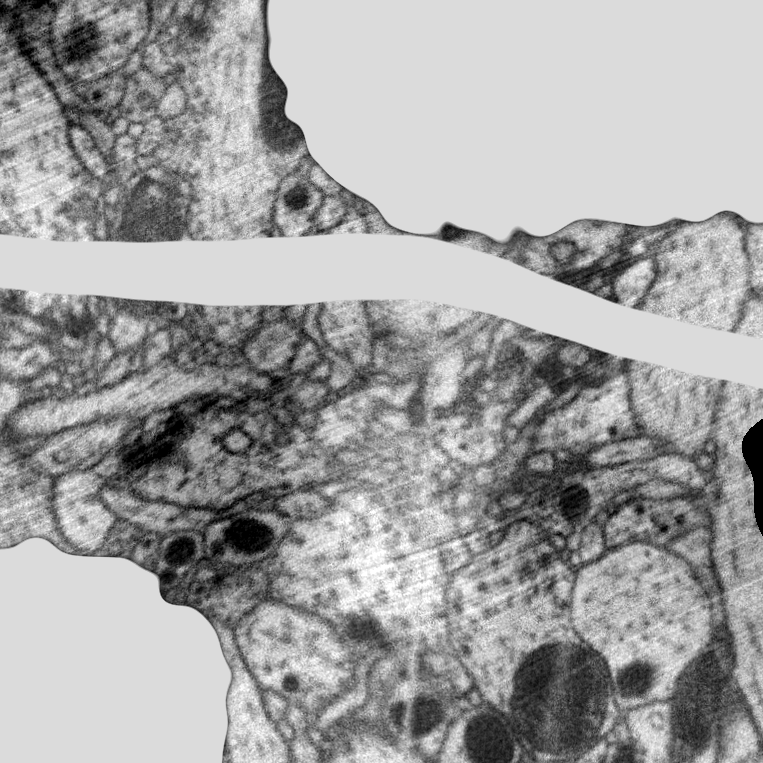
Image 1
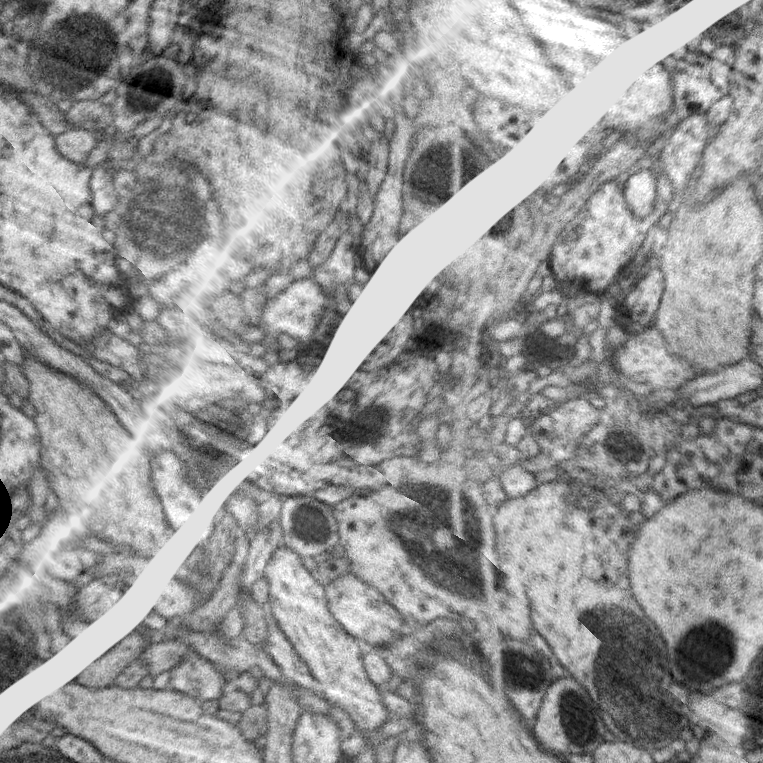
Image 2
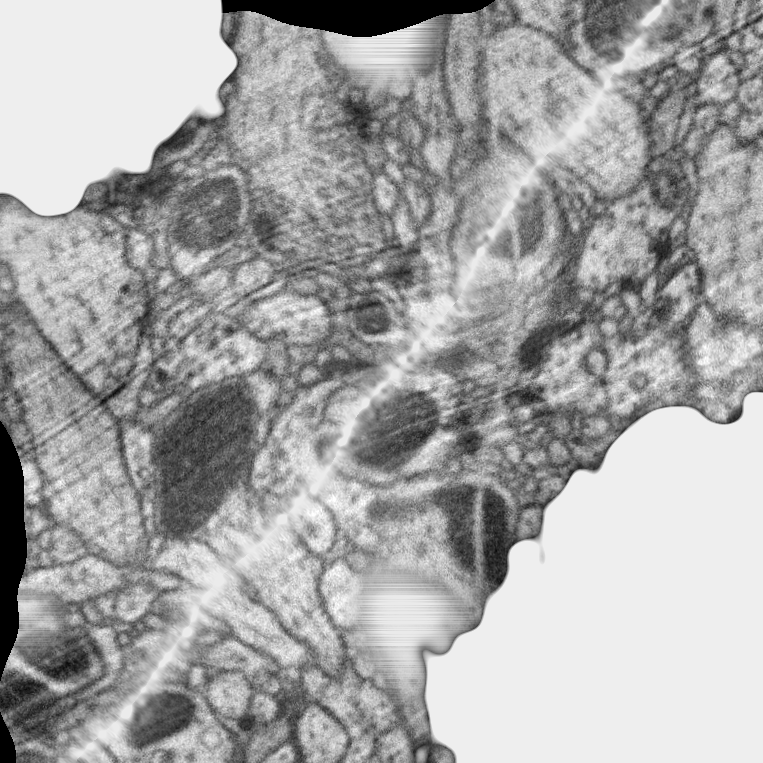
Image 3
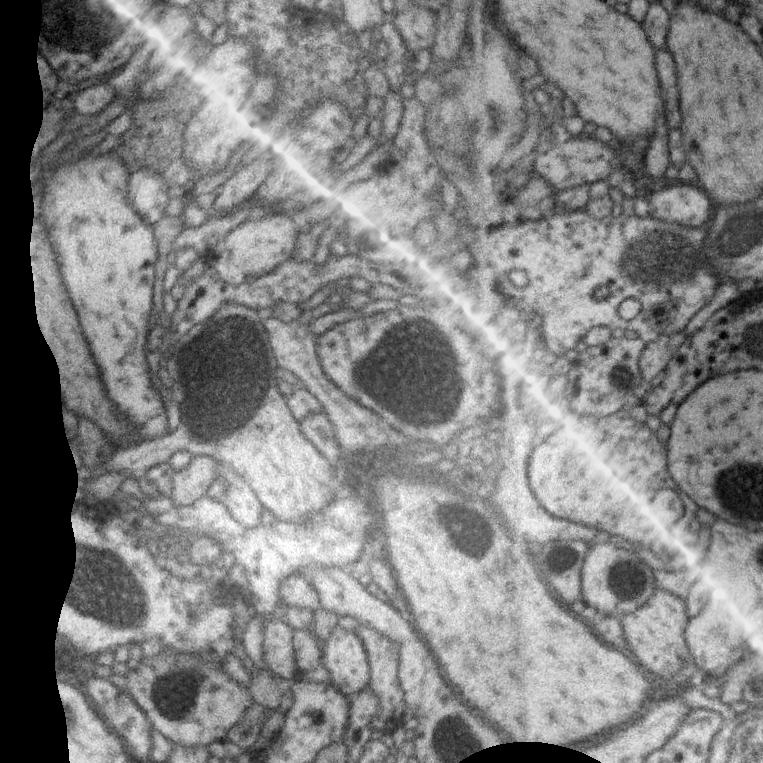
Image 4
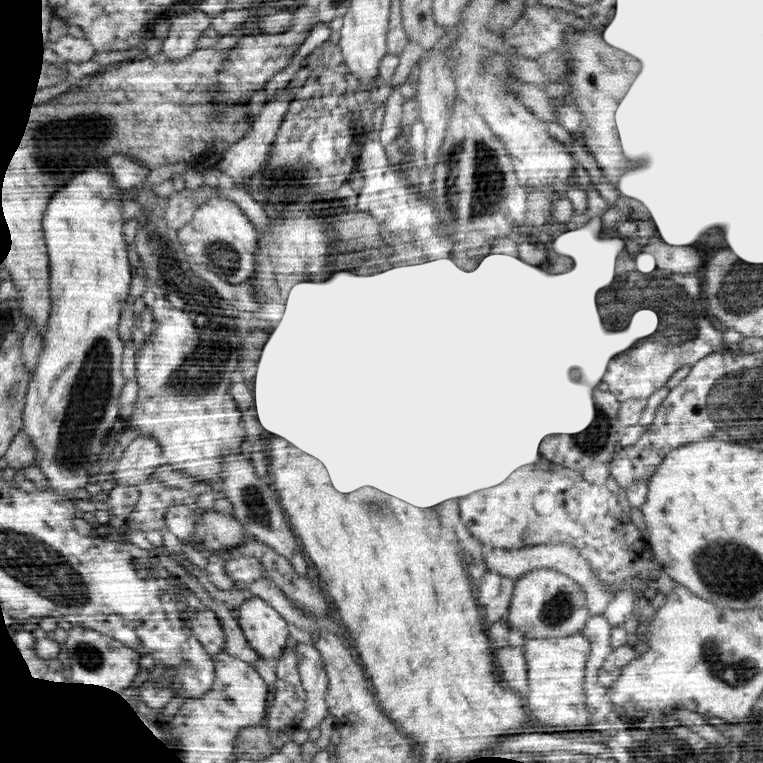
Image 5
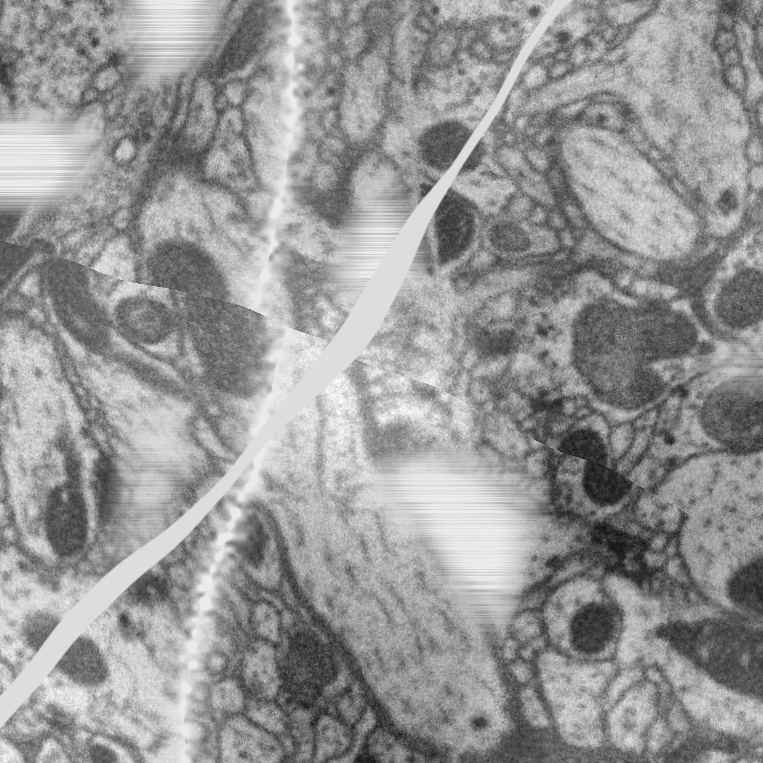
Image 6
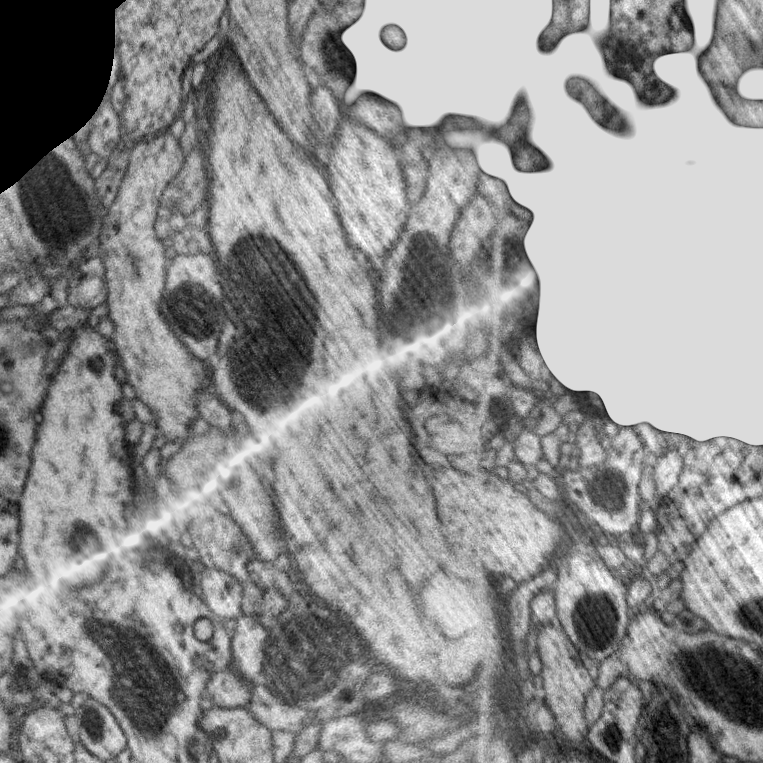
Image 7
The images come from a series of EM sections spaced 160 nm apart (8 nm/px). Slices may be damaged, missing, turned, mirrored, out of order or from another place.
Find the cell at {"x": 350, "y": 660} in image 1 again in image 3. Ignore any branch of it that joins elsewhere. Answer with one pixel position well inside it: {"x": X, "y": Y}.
{"x": 343, "y": 593}

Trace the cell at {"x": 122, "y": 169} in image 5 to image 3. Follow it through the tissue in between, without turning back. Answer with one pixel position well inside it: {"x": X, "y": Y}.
{"x": 140, "y": 251}

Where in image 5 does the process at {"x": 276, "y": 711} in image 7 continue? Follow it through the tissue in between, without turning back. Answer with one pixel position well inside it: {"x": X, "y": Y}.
{"x": 235, "y": 644}

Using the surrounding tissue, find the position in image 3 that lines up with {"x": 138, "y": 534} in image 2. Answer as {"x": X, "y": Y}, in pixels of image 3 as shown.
{"x": 132, "y": 571}

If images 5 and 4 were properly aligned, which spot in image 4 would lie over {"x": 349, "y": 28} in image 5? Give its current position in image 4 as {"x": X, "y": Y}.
{"x": 336, "y": 26}

